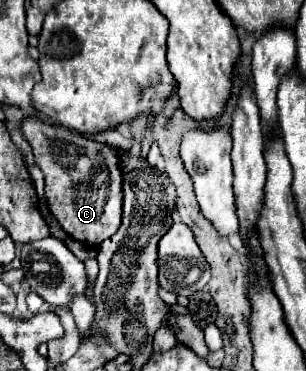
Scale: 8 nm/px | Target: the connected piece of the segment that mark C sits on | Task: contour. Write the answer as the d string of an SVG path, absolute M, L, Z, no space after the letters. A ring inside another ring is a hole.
M40 117L22 119L20 131L34 151L36 165L44 173L48 205L66 233L88 247L96 247L100 241L112 237L122 221L120 209L124 173L120 151L64 127L48 125Z

